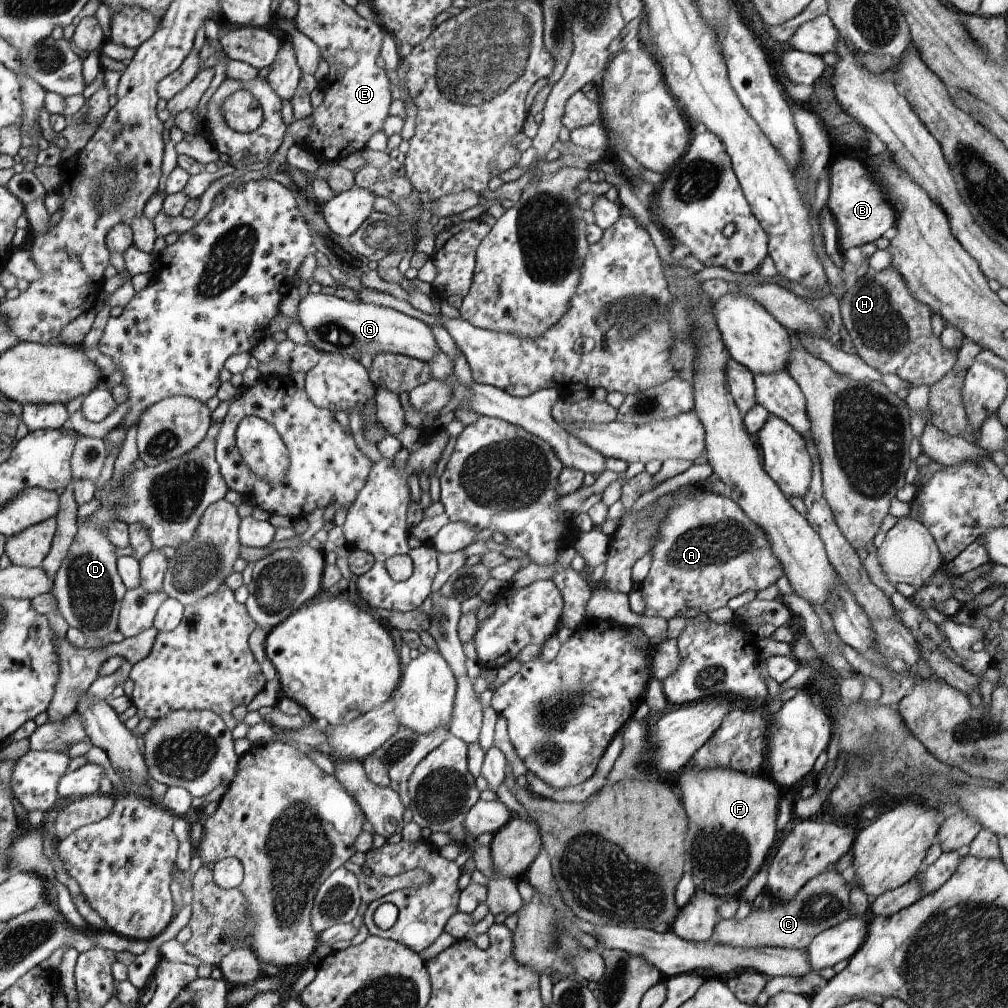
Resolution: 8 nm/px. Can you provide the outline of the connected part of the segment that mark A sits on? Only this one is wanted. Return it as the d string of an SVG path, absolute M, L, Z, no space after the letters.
M682 488L674 494L674 506L664 512L658 536L652 542L648 554L652 556L652 567L641 582L642 598L646 604L643 616L656 616L667 621L677 616L682 617L684 609L688 608L710 613L748 590L760 592L776 584L784 575L780 558L776 558L776 554L772 552L764 530L754 524L729 497L708 494L704 490Z

